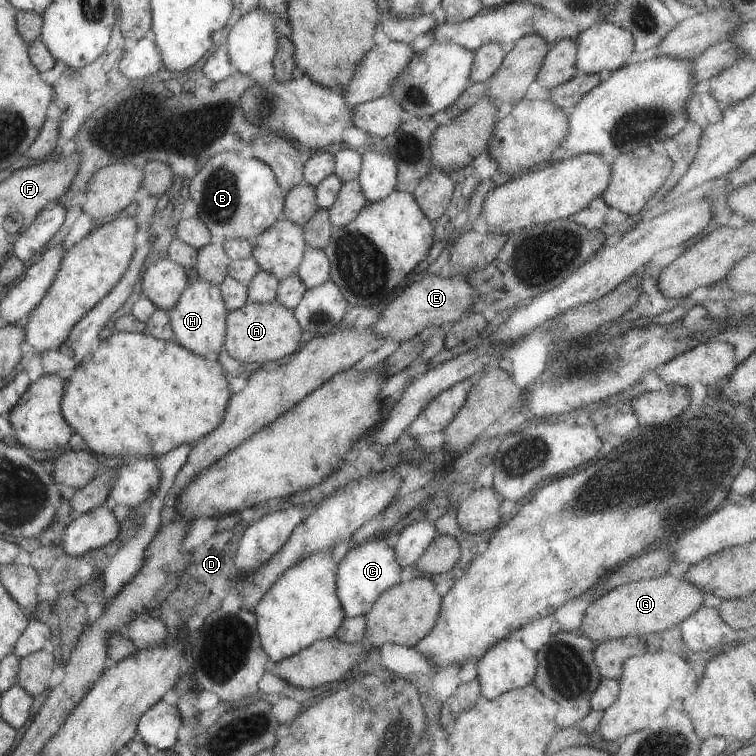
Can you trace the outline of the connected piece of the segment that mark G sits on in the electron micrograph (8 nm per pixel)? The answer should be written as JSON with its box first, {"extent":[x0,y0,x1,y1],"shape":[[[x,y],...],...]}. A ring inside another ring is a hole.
{"extent":[575,573,703,644],"shape":[[[669,573],[652,579],[627,582],[595,597],[575,632],[596,644],[627,636],[643,639],[648,634],[678,625],[689,614],[693,614],[701,606],[703,593],[697,586],[687,584],[683,578]]]}

